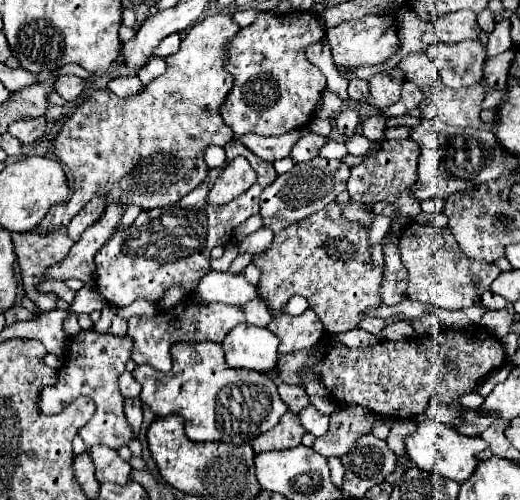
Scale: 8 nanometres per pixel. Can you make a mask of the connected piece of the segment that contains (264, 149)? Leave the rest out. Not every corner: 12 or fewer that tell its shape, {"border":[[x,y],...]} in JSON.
{"border":[[301,134],[237,138],[265,162],[289,156]]}

